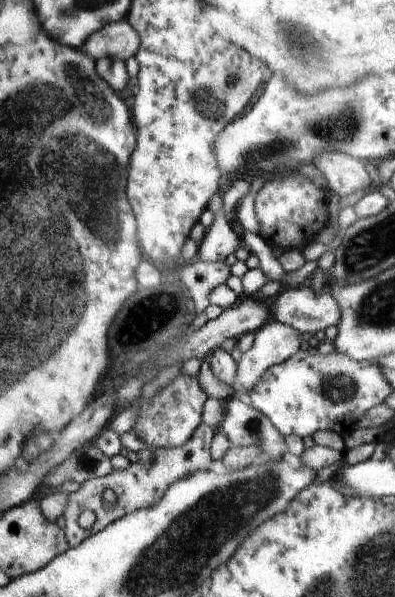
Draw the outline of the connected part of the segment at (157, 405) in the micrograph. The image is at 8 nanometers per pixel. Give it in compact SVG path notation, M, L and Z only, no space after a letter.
M181 373L173 384L163 387L150 401L142 401L142 393L133 401L132 404L140 409L139 418L131 432L149 447L180 447L202 423L202 410L207 398L196 377L190 378Z

